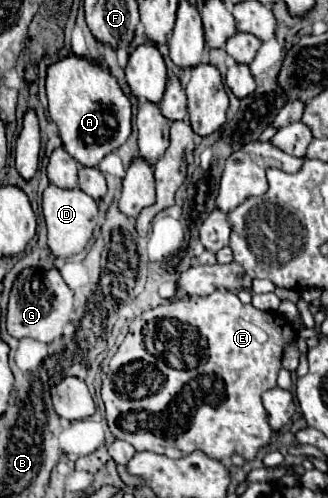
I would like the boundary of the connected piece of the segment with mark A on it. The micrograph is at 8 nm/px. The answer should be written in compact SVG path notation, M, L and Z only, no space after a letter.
M68 56L54 62L46 76L48 112L58 126L64 150L82 166L98 166L100 160L122 146L130 136L130 100L120 90L116 78L102 70L100 64L92 64L78 56Z

